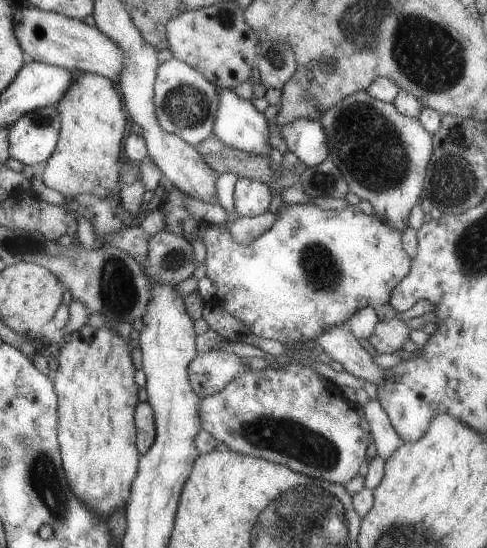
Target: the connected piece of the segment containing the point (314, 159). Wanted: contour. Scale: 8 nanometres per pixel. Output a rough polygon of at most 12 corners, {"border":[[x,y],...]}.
{"border":[[301,118],[280,129],[287,150],[307,168],[328,157],[325,131]]}

